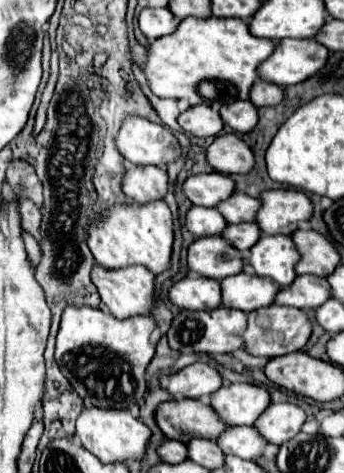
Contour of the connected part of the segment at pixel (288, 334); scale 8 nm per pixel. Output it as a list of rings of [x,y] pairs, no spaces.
[[[271,304],[267,308],[259,308],[259,310],[249,312],[247,328],[241,334],[245,350],[251,356],[265,356],[265,358],[275,358],[275,356],[283,356],[283,354],[289,354],[289,352],[303,350],[309,336],[311,336],[309,318],[299,308],[277,306],[277,304]]]

